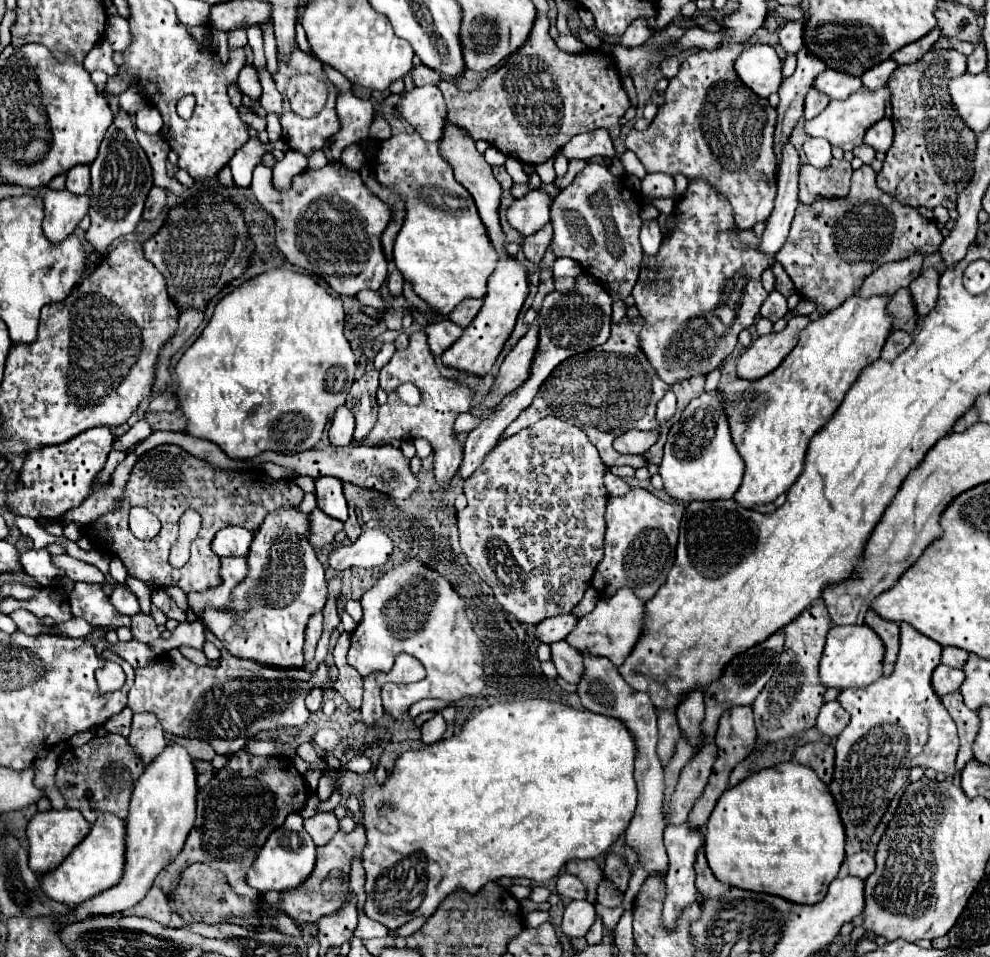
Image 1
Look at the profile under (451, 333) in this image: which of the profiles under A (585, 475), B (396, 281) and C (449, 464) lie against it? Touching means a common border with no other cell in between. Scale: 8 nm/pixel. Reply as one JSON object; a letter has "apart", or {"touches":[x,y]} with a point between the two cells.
{"A":"apart","B":"apart","C":{"touches":[427,342]}}

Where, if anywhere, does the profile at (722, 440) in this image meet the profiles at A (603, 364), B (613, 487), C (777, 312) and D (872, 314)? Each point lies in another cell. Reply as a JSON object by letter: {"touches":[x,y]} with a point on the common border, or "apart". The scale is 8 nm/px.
{"A":{"touches":[675,423]},"B":"apart","C":"apart","D":{"touches":[732,442]}}

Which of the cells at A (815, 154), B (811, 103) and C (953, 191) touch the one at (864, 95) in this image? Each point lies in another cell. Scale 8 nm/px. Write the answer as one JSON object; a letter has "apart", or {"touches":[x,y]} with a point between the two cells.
{"A":{"touches":[822,138]},"B":{"touches":[820,112]},"C":{"touches":[889,90]}}

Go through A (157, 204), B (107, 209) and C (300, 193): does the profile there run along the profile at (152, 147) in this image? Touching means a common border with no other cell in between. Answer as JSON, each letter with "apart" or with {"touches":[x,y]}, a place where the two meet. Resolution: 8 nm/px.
{"A":{"touches":[159,187]},"B":{"touches":[146,155]},"C":"apart"}

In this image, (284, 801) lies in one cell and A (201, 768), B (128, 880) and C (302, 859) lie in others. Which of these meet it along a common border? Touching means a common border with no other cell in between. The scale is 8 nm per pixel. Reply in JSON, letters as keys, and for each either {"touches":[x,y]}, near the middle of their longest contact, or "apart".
{"A":{"touches":[208,782]},"B":{"touches":[188,832]},"C":{"touches":[260,849]}}

